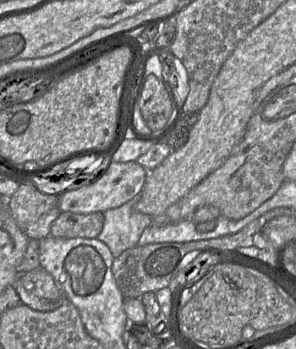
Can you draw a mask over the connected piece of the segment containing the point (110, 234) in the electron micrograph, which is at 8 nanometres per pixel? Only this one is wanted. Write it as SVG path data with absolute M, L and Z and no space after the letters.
M136 198L109 209L104 214L104 225L98 239L105 243L114 258L138 245L143 230L153 224L153 218L135 210Z

